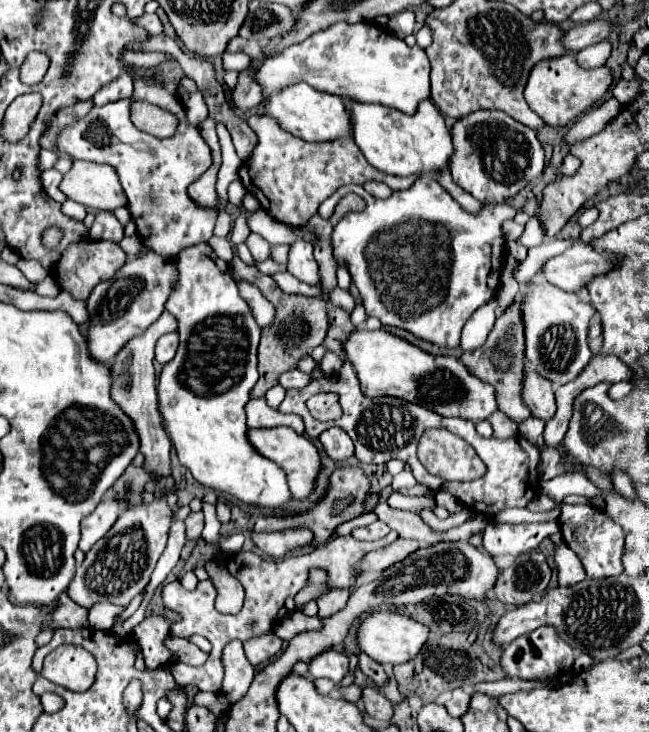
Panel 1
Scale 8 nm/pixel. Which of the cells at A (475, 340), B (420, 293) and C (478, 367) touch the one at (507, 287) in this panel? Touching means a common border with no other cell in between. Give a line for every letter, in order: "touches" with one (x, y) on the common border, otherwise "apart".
A: touches (496, 307)
B: touches (500, 274)
C: touches (508, 307)

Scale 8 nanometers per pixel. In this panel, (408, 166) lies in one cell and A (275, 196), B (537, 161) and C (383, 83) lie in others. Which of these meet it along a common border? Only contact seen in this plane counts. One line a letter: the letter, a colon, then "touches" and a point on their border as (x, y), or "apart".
A: touches (376, 167)
B: touches (452, 147)
C: touches (386, 106)

